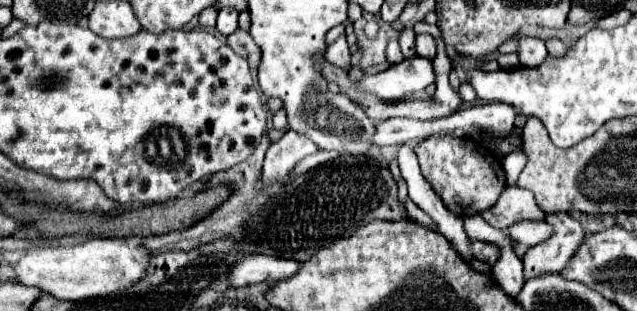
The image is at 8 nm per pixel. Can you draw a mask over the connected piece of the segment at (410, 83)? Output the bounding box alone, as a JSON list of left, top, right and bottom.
[358,56,436,102]

